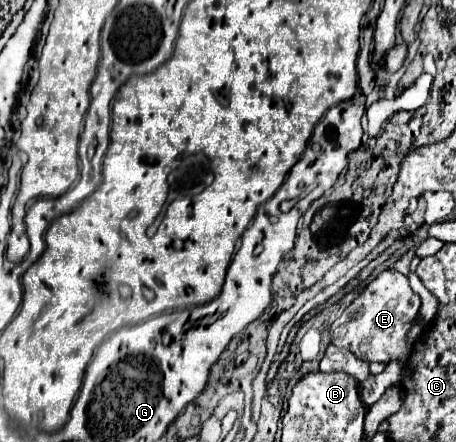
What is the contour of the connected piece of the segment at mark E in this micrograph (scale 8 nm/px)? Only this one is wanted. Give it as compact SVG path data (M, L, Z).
M386 270L370 282L348 306L348 310L330 326L332 344L350 350L360 360L388 364L406 354L408 348L404 348L404 340L408 334L408 324L412 324L418 312L420 296L410 288L408 278L396 270Z

